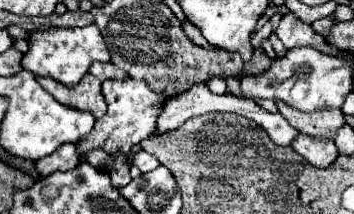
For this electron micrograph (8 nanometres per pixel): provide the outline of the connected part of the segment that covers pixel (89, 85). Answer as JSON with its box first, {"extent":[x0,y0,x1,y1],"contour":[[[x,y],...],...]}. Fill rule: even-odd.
{"extent":[36,73,106,119],"contour":[[[86,73],[84,79],[68,89],[66,85],[50,79],[50,77],[36,77],[38,83],[62,105],[68,105],[72,109],[80,109],[80,111],[90,111],[96,119],[100,119],[106,111],[106,103],[104,103],[104,97],[100,93],[100,81]]]}

